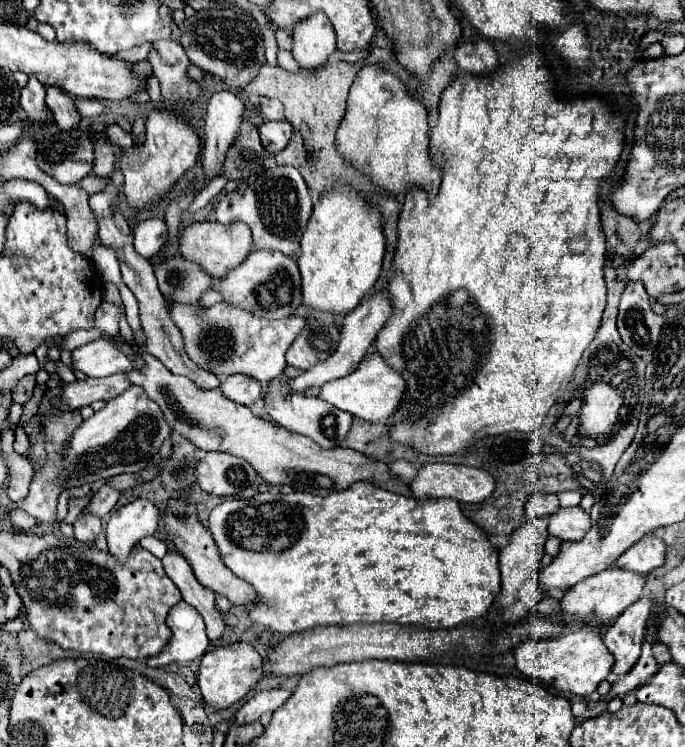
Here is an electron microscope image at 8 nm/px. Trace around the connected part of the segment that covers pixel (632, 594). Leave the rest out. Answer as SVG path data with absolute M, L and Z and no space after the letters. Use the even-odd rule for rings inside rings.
M608 568L608 570L598 572L596 576L590 576L578 582L574 588L570 588L562 598L562 610L564 614L572 614L584 620L596 620L600 624L606 624L618 618L630 604L634 604L644 594L644 586L646 586L644 574L628 572L622 568Z

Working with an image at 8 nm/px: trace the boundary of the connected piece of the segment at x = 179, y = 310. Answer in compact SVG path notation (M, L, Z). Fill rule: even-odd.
M220 302L212 308L206 308L200 316L196 316L194 308L184 308L178 304L170 308L170 314L182 330L188 356L198 368L212 372L218 378L226 378L230 374L240 372L254 376L262 384L268 384L274 376L280 376L284 372L284 354L306 326L306 318L302 316L292 314L286 320L266 320L228 302Z

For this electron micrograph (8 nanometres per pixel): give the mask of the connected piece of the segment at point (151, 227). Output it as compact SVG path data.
M148 218L134 228L134 248L140 256L154 256L168 240L168 226L164 218Z

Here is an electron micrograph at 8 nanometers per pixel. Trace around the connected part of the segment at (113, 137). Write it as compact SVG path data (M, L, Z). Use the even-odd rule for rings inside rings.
M113 124L109 126L107 131L110 141L121 148L129 148L132 146L132 138L129 133L125 132L119 125Z

